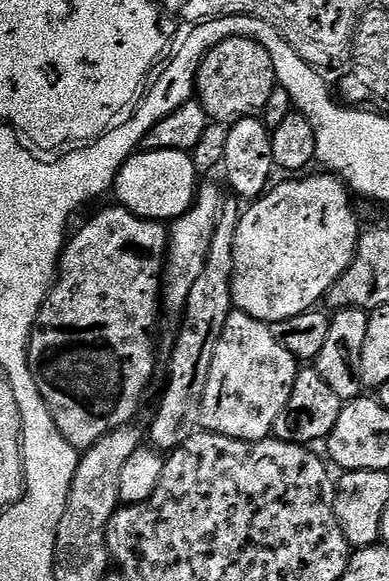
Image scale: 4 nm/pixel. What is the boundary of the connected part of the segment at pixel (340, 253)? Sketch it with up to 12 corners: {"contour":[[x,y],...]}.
{"contour":[[337,175],[290,177],[238,216],[234,306],[317,308],[358,251]]}

